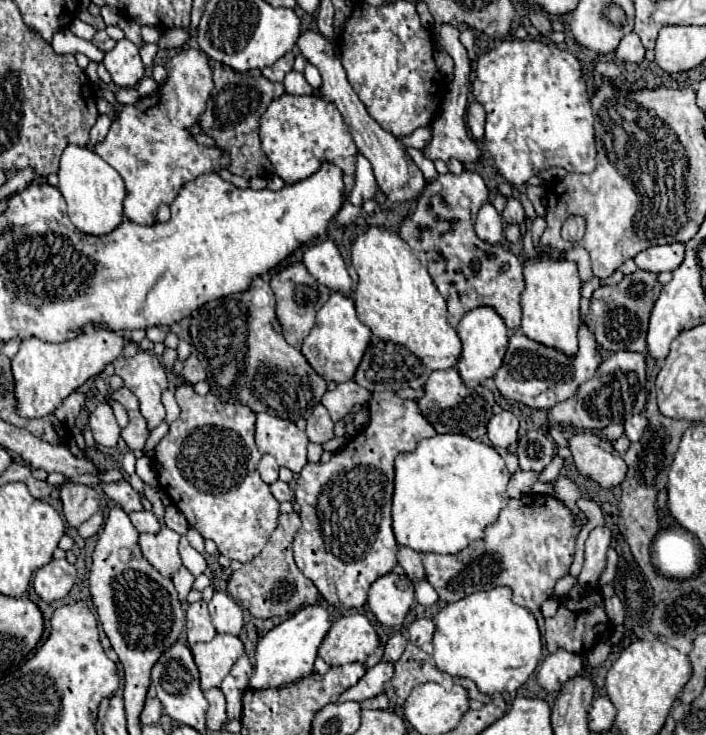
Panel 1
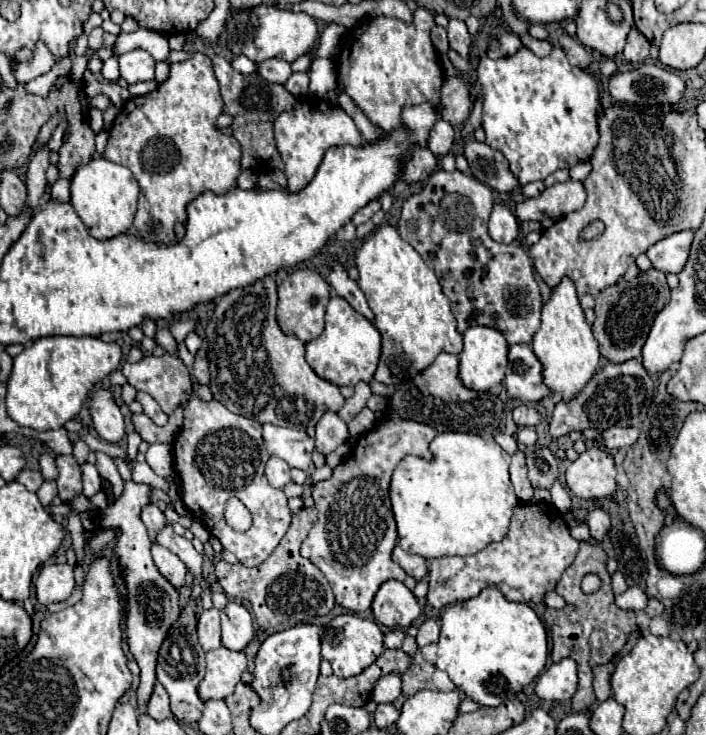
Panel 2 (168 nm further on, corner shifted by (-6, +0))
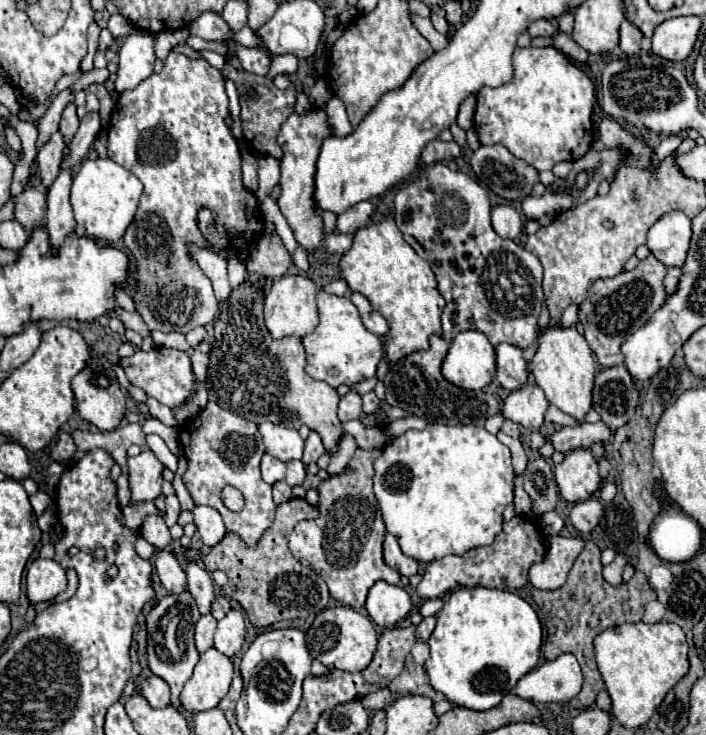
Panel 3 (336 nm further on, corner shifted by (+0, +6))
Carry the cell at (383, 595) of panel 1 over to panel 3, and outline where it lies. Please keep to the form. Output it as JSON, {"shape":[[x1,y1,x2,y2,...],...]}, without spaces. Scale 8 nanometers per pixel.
{"shape":[[378,581,368,591,366,611,378,627,386,629,396,627,396,623,404,619,410,613,410,609,412,609,410,595,398,585]]}

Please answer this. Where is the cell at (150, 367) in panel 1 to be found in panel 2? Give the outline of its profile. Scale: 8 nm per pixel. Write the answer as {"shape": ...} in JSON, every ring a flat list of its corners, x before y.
{"shape":[[164,353,162,357,154,357,154,355,146,355,142,361,138,363,124,363,122,369,124,377,128,379,128,383,138,389,138,391,146,391,150,393,158,405,162,407,162,411,166,415,172,415,174,409,178,405,182,405,190,395,192,395,192,377,190,377,190,371,184,367,182,359,176,357,176,355,170,355,170,353]]}

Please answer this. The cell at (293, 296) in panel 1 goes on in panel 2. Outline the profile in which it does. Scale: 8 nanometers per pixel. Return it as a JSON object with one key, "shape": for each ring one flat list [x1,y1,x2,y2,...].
{"shape":[[298,269,290,273,278,287,278,325,284,333,296,335,300,341,308,343,322,335,324,331,324,313,330,299,330,285,324,277,310,269]]}

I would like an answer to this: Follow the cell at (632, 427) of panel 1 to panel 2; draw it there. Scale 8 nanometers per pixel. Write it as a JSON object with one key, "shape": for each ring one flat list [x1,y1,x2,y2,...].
{"shape":[[610,427,604,431,604,445,608,449,630,447,638,441,640,429,638,427]]}

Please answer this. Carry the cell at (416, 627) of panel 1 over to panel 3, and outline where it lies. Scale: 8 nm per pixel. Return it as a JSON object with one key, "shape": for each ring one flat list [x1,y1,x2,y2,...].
{"shape":[[424,617,424,621,416,627,416,639,418,641,428,641,432,631,434,631,434,625,436,625,436,617]]}

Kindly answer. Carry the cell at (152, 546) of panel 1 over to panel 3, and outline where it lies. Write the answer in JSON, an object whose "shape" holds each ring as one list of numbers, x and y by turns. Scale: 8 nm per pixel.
{"shape":[[164,549,156,551,154,567,168,593,180,595,186,591,186,573,184,573,180,561,170,551,164,551]]}

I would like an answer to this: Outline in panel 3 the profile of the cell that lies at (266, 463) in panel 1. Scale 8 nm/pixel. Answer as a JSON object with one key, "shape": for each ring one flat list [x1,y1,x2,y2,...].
{"shape":[[264,455,262,457,262,479,270,485,274,485,276,481,282,481,286,477,286,463,282,463,280,459,272,457,272,455]]}

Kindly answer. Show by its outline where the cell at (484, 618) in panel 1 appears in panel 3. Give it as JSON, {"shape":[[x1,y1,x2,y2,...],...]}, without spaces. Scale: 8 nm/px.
{"shape":[[460,589,446,599,446,605,440,613,436,613,436,629,428,639,430,657,424,663,424,669,430,677,430,685,434,691,442,693,450,703,474,709,488,711,496,707,506,693,514,691,514,685,520,677,532,671,540,659,542,645,542,625,536,611,518,595,504,589]]}

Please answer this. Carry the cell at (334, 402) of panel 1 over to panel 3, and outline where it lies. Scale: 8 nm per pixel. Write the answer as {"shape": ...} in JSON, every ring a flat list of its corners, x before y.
{"shape":[[352,389,348,395,344,395,340,399,338,419,340,421,350,421,350,419,358,419,360,415,362,415,362,397]]}

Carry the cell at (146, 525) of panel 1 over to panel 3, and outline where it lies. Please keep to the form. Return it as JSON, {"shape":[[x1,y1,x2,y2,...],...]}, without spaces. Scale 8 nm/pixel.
{"shape":[[190,563,186,567,186,575,188,575,188,591,192,593,200,613,202,615,210,613,210,605,214,601,214,581,210,573,198,567,196,563]]}

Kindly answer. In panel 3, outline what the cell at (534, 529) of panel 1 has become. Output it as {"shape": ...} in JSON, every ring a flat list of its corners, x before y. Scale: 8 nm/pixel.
{"shape":[[512,517,512,521,504,523,504,529,496,535,492,545,470,549,464,555,446,555,442,559,428,563,424,577,416,587,416,593,422,599,436,599,450,593,450,589,458,587,472,589,482,585,492,589,504,589,506,585,510,589,520,589,528,583,528,567,536,561,542,561,544,555,546,543,540,527,528,517]]}

